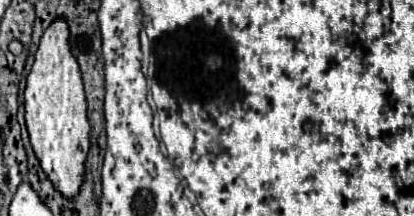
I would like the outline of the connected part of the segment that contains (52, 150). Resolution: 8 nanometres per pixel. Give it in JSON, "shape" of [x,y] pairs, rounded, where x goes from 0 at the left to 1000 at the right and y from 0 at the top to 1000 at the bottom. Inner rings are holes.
{"shape":[[[135,93],[101,167],[87,287],[63,370],[58,426],[63,593],[82,713],[130,870],[174,926],[203,852],[203,750],[217,694],[217,574],[208,546],[208,454],[188,287],[164,222],[164,111]]]}

